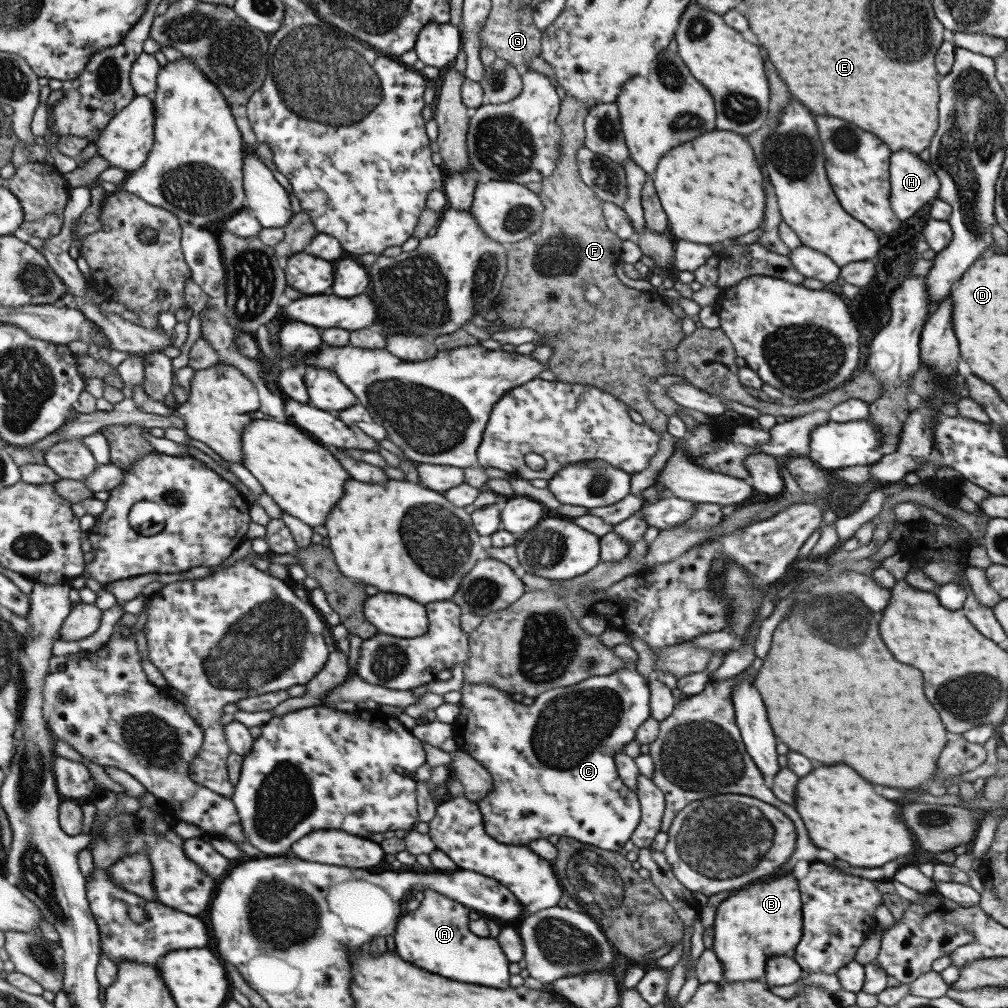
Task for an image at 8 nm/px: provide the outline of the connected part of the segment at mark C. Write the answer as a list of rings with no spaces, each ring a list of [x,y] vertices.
[[[620,669],[613,674],[592,676],[572,684],[547,690],[545,694],[539,694],[533,704],[523,706],[515,698],[509,698],[509,693],[497,690],[486,684],[469,684],[463,680],[460,686],[460,708],[458,717],[452,722],[452,739],[457,746],[457,750],[468,754],[473,760],[476,760],[489,774],[492,780],[491,790],[481,799],[475,801],[478,811],[481,813],[483,830],[489,834],[493,840],[501,842],[504,845],[523,846],[533,840],[547,838],[551,834],[555,836],[567,836],[575,839],[577,842],[589,844],[606,851],[618,851],[631,836],[634,828],[640,819],[640,808],[637,802],[637,795],[629,790],[617,774],[613,755],[623,752],[624,746],[634,738],[634,732],[641,723],[650,717],[649,708],[649,687],[650,678],[644,678],[631,669]]]

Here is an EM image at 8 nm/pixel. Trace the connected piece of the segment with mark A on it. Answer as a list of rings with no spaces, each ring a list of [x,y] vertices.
[[[425,888],[423,890],[423,899],[419,902],[419,906],[413,911],[409,911],[401,915],[394,928],[394,951],[399,955],[401,960],[423,968],[431,974],[439,974],[443,978],[449,980],[457,980],[457,982],[467,982],[467,984],[479,984],[479,986],[489,986],[489,988],[499,988],[505,990],[509,986],[509,974],[507,974],[507,960],[503,956],[503,952],[499,950],[497,942],[493,938],[479,938],[473,934],[468,927],[467,918],[470,909],[446,896],[441,896]]]

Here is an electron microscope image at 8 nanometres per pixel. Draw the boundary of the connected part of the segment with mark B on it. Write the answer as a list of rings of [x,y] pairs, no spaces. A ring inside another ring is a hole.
[[[791,874],[756,879],[723,899],[716,906],[714,915],[711,949],[723,965],[723,981],[758,981],[764,976],[765,961],[771,955],[791,955],[801,938],[798,882]]]

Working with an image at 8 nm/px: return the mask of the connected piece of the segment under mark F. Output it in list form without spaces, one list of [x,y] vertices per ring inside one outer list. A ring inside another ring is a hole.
[[[561,94],[559,113],[555,118],[555,124],[562,132],[560,157],[549,177],[540,181],[541,191],[536,194],[544,206],[542,225],[531,236],[504,245],[506,273],[491,308],[498,313],[499,320],[507,329],[532,329],[539,335],[538,342],[535,342],[537,345],[552,348],[546,369],[554,374],[557,381],[607,391],[639,413],[645,425],[660,438],[667,430],[668,417],[647,399],[647,384],[654,382],[656,376],[666,374],[666,361],[661,354],[665,354],[665,350],[674,350],[684,335],[681,333],[680,319],[671,313],[665,301],[657,297],[654,291],[643,292],[625,287],[615,275],[613,263],[620,258],[622,240],[606,227],[602,200],[581,182],[577,172],[575,153],[584,143],[587,112],[588,108],[579,101]],[[539,266],[551,266],[555,274],[543,274],[537,270]]]

